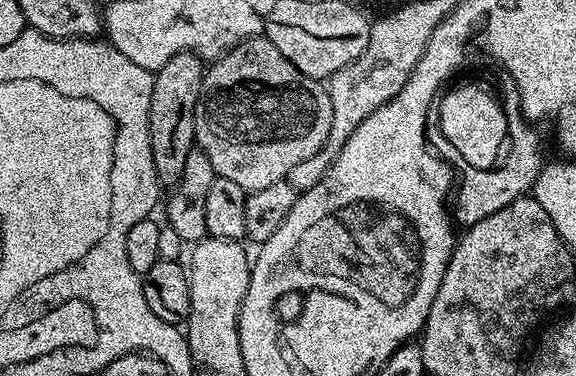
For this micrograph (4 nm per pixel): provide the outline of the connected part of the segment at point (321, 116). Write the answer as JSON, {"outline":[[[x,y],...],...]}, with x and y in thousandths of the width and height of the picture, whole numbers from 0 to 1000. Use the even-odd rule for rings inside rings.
{"outline":[[[458,93],[434,98],[431,106],[420,109],[408,130],[399,133],[391,152],[378,154],[356,186],[352,231],[339,290],[337,372],[342,394],[351,396],[354,412],[361,412],[361,434],[368,434],[373,463],[389,476],[405,476],[411,492],[424,497],[429,513],[451,508],[451,497],[465,497],[470,487],[486,487],[497,479],[500,455],[507,455],[507,444],[514,444],[514,434],[528,434],[528,423],[549,412],[549,402],[556,402],[556,391],[563,391],[575,338],[576,263],[573,261],[571,234],[554,207],[528,199],[528,189],[521,189],[507,168],[500,168],[500,157],[493,157],[493,146],[486,146],[486,136],[479,136],[476,117]]]}

